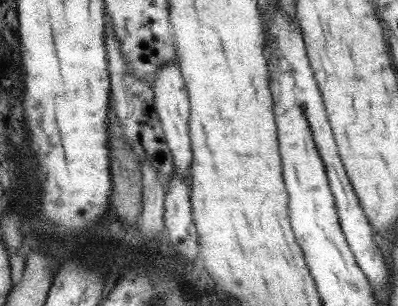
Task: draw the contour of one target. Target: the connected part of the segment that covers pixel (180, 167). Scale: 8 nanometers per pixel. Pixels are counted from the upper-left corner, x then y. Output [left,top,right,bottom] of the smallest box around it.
[152,63,191,186]

